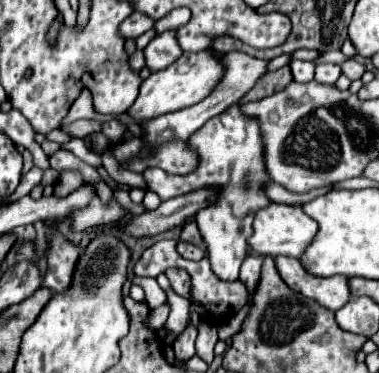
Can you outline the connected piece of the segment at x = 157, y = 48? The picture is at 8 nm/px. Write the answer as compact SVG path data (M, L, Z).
M161 33L157 35L147 47L145 47L145 61L147 67L155 73L159 69L165 69L175 59L181 57L181 47L175 33Z

